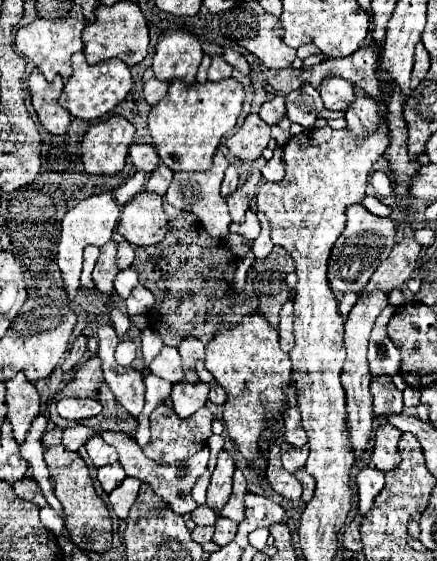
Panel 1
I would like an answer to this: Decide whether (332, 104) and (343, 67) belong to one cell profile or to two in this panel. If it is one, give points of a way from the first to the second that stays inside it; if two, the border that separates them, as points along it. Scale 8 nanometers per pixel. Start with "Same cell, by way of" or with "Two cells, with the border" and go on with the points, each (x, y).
Two cells, with the border (319, 89), (326, 79), (339, 77), (340, 79), (348, 80), (348, 83), (351, 83), (355, 90)

